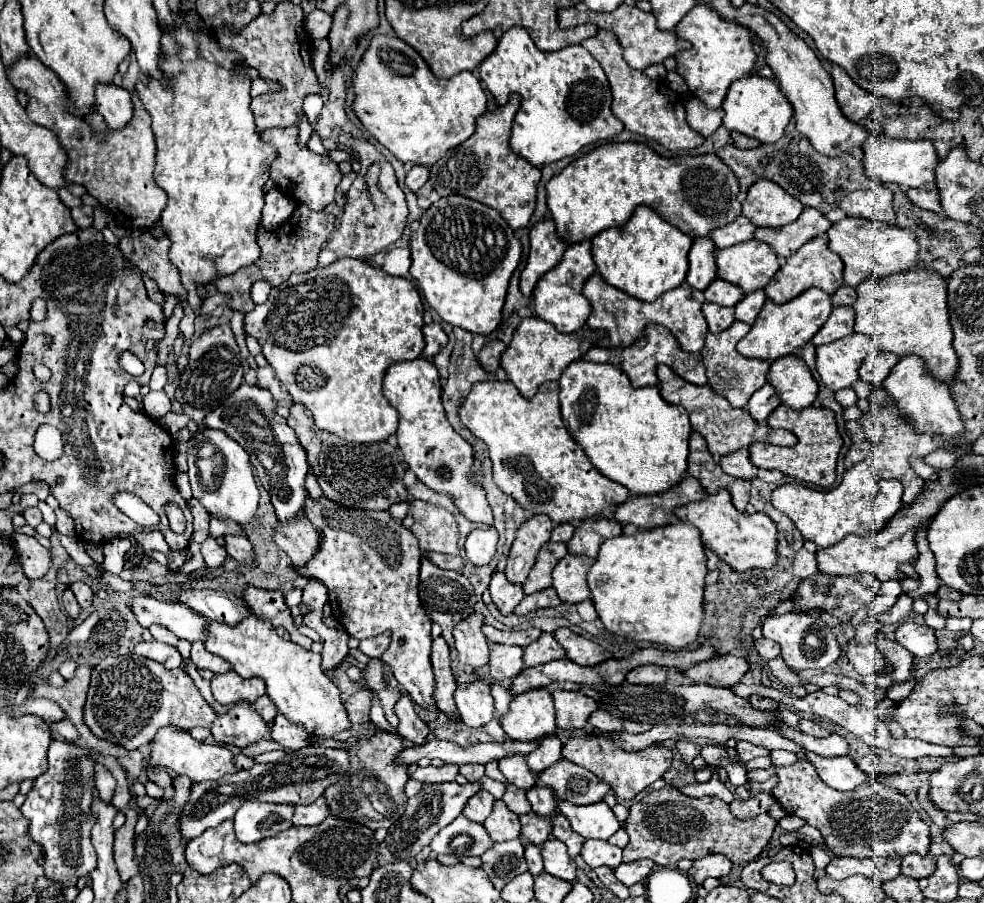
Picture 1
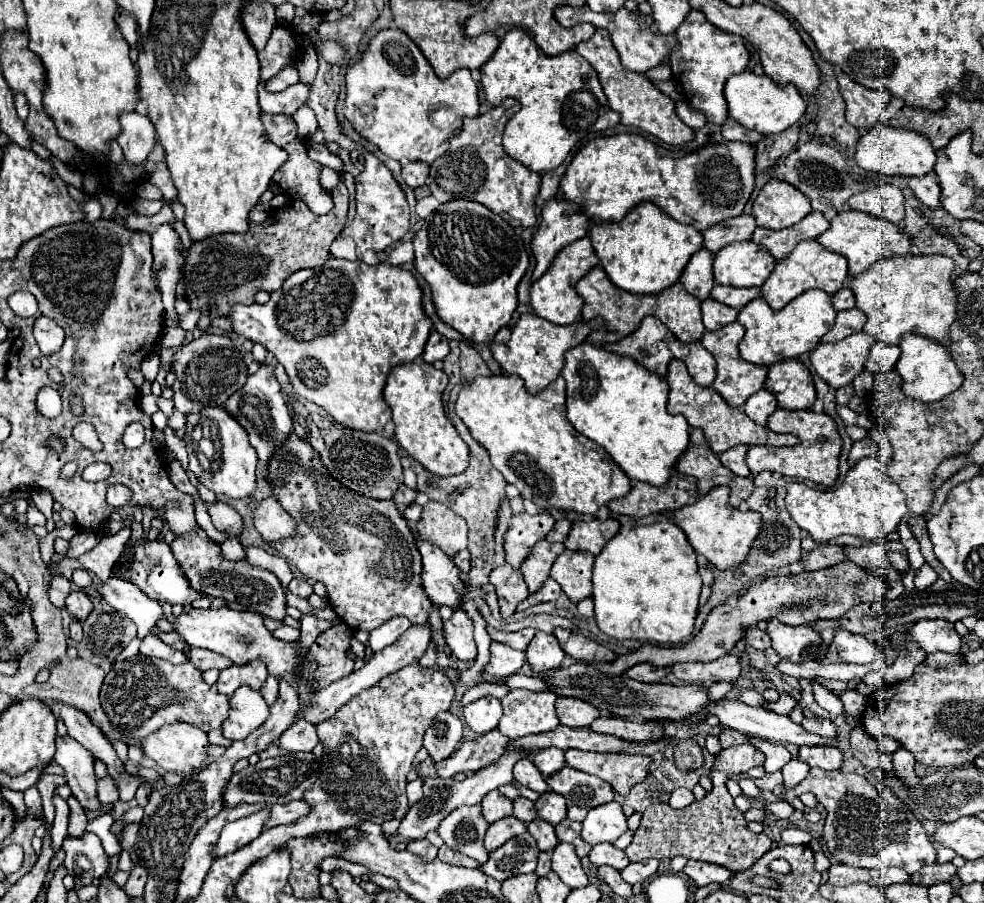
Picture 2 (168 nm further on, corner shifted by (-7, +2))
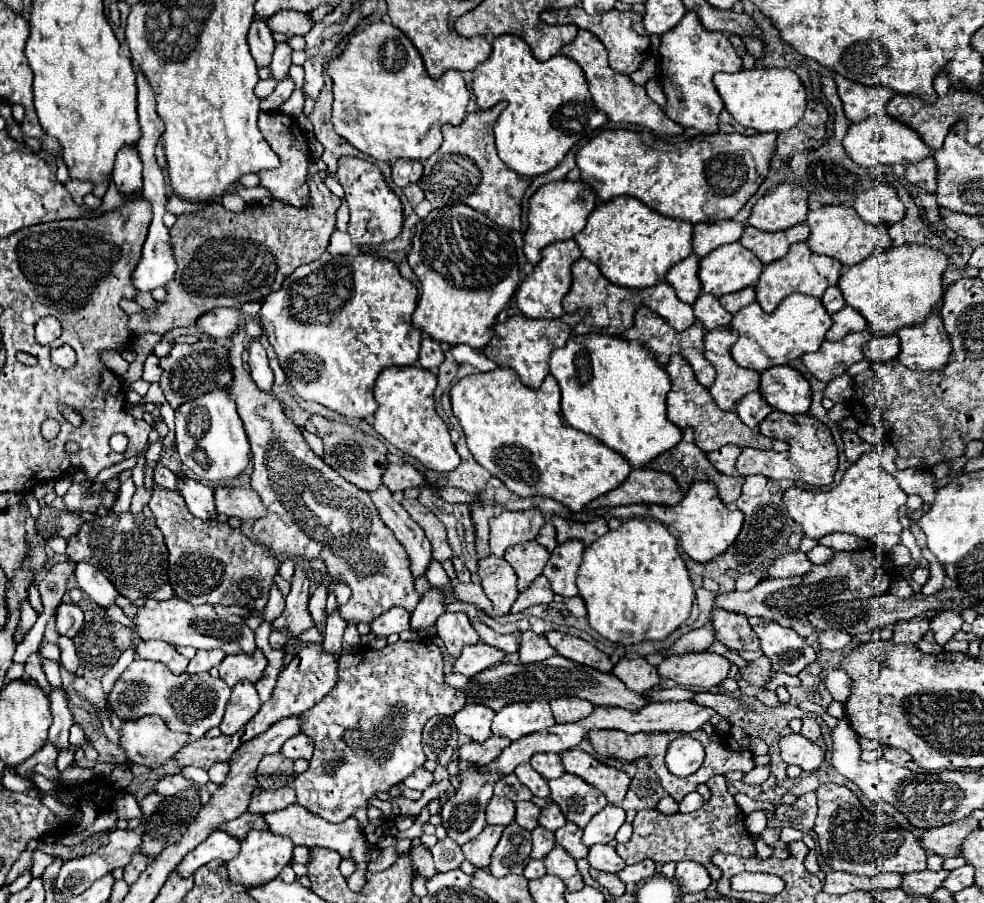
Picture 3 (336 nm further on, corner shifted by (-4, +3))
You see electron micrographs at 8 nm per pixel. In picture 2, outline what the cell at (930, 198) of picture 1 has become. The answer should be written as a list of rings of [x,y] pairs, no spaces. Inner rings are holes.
[[[929,173],[929,175],[921,177],[921,179],[911,177],[911,179],[909,179],[909,187],[913,189],[915,197],[917,197],[919,201],[923,201],[927,207],[937,209],[937,207],[941,205],[941,201],[939,201],[941,189],[939,189],[939,183],[937,183],[937,175],[935,175],[935,173]]]

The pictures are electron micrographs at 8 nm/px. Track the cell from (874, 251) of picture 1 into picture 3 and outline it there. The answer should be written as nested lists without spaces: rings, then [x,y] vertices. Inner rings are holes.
[[[828,204],[828,206],[822,206],[820,210],[812,210],[812,212],[808,212],[806,224],[810,228],[810,236],[806,240],[808,248],[814,254],[830,256],[830,258],[842,262],[844,266],[862,262],[866,256],[870,256],[878,248],[892,246],[892,238],[888,236],[888,232],[884,228],[874,228],[872,224],[866,224],[850,206]]]

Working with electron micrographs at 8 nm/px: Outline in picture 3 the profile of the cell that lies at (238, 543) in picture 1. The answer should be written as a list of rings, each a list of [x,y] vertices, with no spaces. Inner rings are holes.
[[[184,476],[184,478],[178,478],[176,480],[176,488],[178,492],[182,494],[188,510],[200,518],[200,520],[208,520],[210,516],[214,516],[214,492],[210,486],[190,478],[190,476]]]

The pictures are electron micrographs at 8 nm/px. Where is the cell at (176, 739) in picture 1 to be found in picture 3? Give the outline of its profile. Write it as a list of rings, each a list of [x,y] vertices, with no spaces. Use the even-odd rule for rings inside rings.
[[[142,716],[138,720],[122,720],[120,746],[126,758],[134,764],[156,768],[174,756],[188,744],[188,736],[182,732],[166,730],[166,724],[158,716]]]

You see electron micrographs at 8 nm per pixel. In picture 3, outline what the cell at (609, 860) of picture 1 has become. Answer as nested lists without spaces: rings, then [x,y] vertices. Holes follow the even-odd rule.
[[[592,846],[590,854],[588,854],[588,862],[594,870],[602,870],[602,872],[610,872],[610,874],[618,874],[626,864],[620,860],[620,856],[616,854],[616,850],[612,846]]]

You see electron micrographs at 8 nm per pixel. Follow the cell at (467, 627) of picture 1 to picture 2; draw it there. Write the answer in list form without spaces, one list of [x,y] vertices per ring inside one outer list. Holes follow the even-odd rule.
[[[457,609],[453,617],[443,623],[443,629],[445,641],[457,659],[473,661],[477,657],[477,645],[473,639],[473,619],[463,609]]]

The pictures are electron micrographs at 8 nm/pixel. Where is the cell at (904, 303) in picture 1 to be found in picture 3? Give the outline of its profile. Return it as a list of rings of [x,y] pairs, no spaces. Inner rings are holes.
[[[890,246],[886,250],[876,250],[872,256],[854,266],[848,266],[838,280],[838,288],[844,302],[868,320],[872,334],[890,334],[900,326],[918,324],[934,312],[936,302],[940,302],[944,294],[942,272],[946,270],[946,264],[946,256],[930,246]]]

